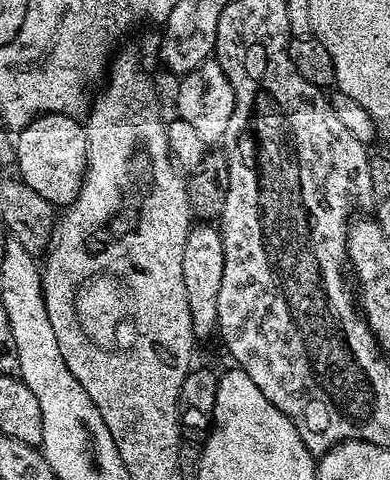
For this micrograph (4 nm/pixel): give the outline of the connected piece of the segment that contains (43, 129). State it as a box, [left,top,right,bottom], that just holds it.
[16,113,89,207]

